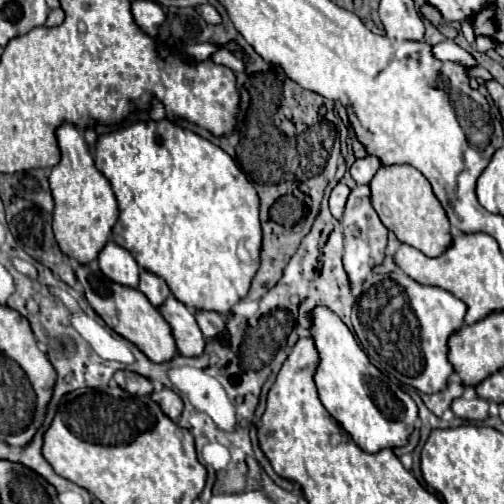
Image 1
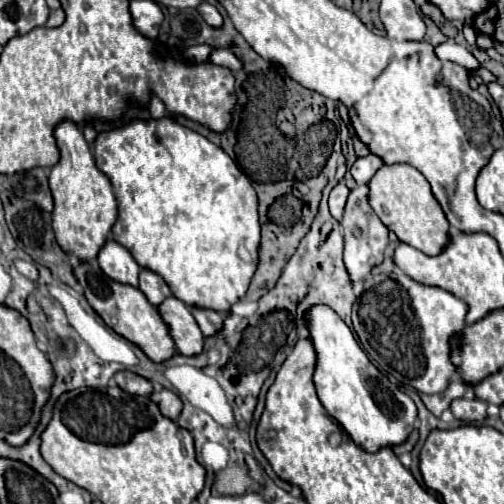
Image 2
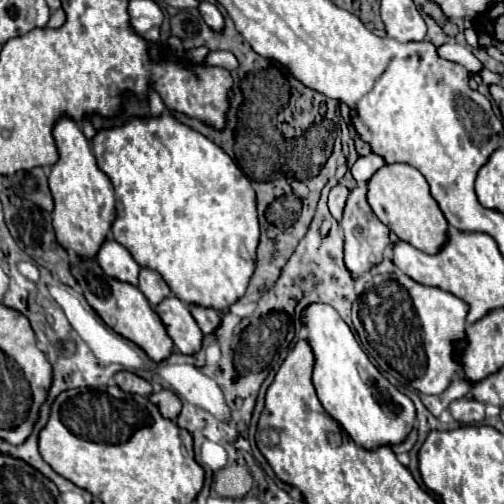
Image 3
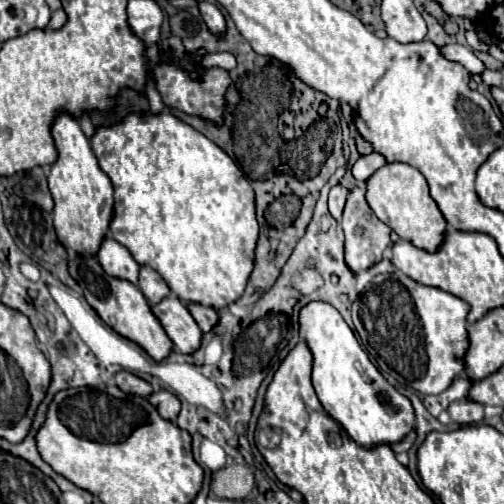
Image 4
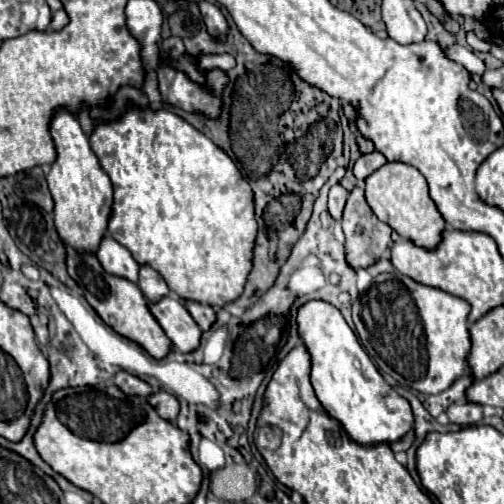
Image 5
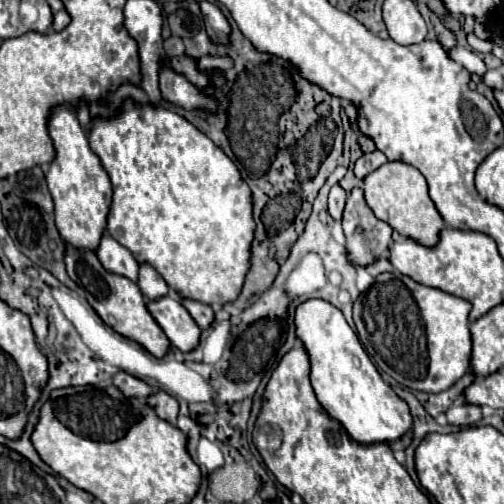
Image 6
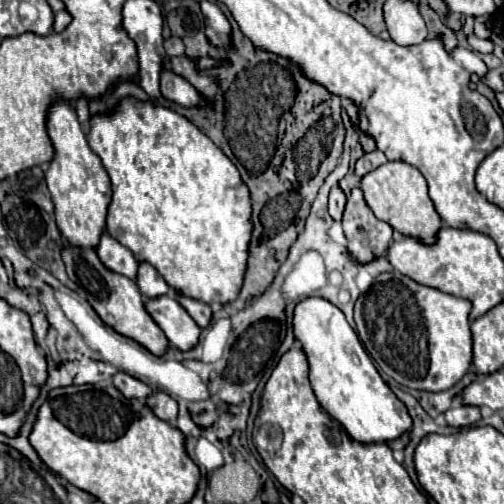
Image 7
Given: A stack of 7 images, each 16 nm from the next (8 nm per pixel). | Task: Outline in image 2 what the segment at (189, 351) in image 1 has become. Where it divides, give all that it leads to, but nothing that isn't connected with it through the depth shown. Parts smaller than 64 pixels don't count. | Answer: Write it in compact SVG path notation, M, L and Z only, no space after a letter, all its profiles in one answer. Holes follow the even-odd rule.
M170 296L158 306L160 316L170 326L170 334L182 356L196 356L204 348L204 334L200 332L192 312L184 302Z

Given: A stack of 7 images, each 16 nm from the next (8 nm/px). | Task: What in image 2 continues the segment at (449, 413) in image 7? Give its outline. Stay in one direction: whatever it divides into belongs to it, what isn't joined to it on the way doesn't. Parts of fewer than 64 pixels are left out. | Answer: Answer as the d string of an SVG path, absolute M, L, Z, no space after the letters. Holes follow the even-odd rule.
M472 392L468 396L454 400L450 406L452 414L464 422L482 422L486 418L486 408L488 408L488 404L480 398L476 398Z

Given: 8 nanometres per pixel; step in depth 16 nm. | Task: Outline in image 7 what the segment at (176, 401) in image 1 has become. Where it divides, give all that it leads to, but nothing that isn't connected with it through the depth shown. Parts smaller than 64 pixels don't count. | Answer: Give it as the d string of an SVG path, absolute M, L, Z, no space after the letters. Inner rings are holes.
M158 390L158 392L150 394L150 396L146 398L146 404L156 412L158 418L170 420L170 424L176 422L176 416L178 416L178 404L176 404L176 400L174 400L172 396L168 396L166 392Z

